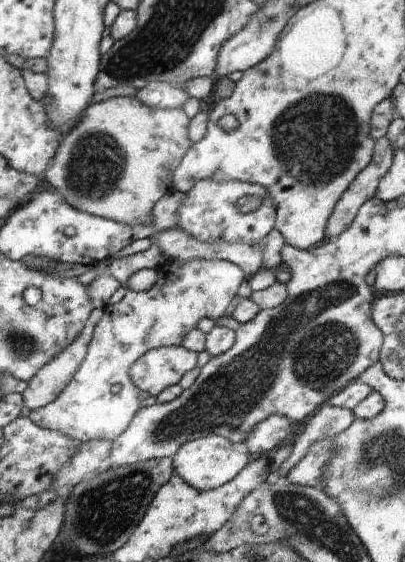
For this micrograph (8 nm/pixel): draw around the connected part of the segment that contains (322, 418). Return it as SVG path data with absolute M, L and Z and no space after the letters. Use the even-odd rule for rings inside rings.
M324 403L313 415L305 421L303 432L293 446L293 450L287 455L287 460L281 463L278 473L280 481L302 459L308 446L318 439L328 436L337 436L342 433L354 421L352 410L337 408Z

